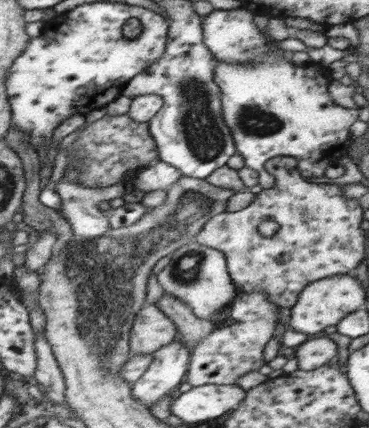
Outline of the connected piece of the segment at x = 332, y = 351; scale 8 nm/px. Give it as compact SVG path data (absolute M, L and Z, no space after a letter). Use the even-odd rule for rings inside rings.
M325 336L303 342L295 348L293 355L297 359L298 368L308 371L325 366L337 354L337 344Z

